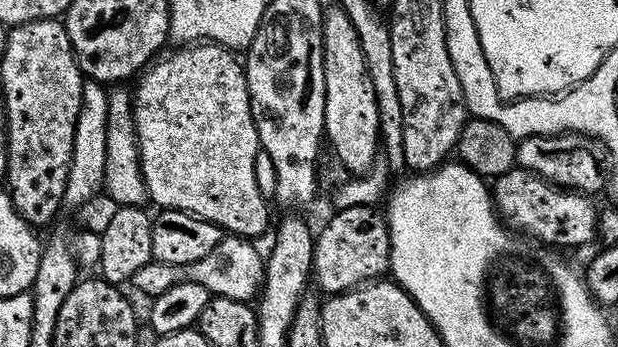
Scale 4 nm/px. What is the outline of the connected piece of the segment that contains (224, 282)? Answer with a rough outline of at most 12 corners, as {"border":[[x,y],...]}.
{"border":[[229,235],[199,263],[153,260],[132,288],[156,299],[184,281],[246,303],[267,264],[252,240]]}

